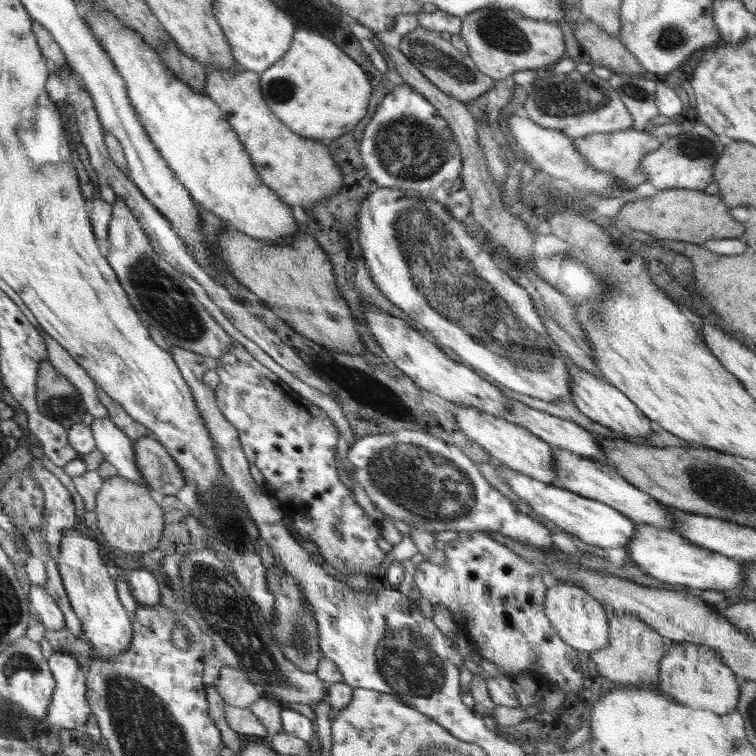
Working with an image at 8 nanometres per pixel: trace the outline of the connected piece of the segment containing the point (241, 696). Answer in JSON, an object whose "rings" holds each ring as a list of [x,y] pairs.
{"rings":[[[223,666],[220,669],[215,686],[225,703],[238,708],[246,708],[263,697],[261,688],[242,671],[231,666]]]}

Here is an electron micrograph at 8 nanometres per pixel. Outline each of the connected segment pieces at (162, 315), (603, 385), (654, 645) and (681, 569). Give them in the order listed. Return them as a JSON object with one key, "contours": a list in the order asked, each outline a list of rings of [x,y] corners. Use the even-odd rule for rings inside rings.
{"contours":[[[[116,197],[105,243],[110,267],[118,273],[118,280],[126,291],[130,304],[140,320],[156,328],[170,347],[180,347],[204,356],[224,359],[235,340],[222,329],[206,309],[196,300],[180,273],[154,252],[149,238],[143,233],[138,219],[123,198]]],[[[563,355],[567,367],[571,372],[570,398],[590,420],[610,428],[612,432],[626,436],[626,438],[642,438],[651,434],[651,420],[621,391],[612,386],[604,377],[595,377],[588,370],[574,364],[566,355]]],[[[614,616],[609,619],[609,646],[602,650],[594,650],[589,657],[597,664],[599,673],[614,682],[642,686],[651,684],[659,678],[660,659],[664,656],[662,635],[650,625],[632,618],[632,616]]],[[[637,524],[634,537],[625,548],[628,558],[636,562],[642,572],[670,584],[686,584],[691,588],[717,591],[739,588],[746,584],[743,566],[737,560],[699,547],[674,531],[662,531],[649,524]]]]}

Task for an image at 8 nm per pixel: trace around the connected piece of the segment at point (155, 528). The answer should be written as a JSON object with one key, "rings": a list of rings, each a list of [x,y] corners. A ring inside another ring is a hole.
{"rings":[[[111,477],[102,484],[96,495],[97,531],[105,537],[108,544],[124,552],[148,552],[160,542],[164,530],[164,512],[151,498],[149,489],[121,477]]]}

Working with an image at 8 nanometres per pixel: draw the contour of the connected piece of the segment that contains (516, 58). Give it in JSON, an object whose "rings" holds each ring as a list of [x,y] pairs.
{"rings":[[[488,5],[462,18],[461,35],[468,55],[482,74],[503,82],[514,72],[552,67],[566,52],[564,34],[558,24],[527,18],[514,10]]]}

